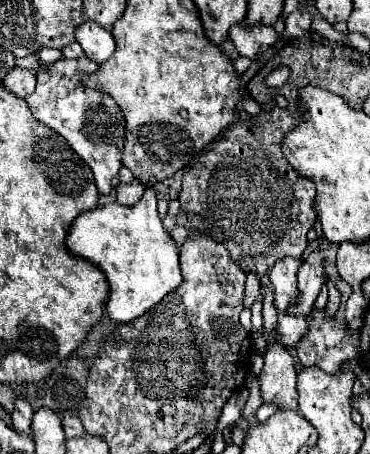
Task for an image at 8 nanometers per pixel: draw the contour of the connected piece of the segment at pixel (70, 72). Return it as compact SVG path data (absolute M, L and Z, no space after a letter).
M85 56L77 60L61 58L53 64L41 64L37 72L37 88L31 96L27 96L27 104L37 122L49 126L69 140L71 148L93 170L99 194L109 194L113 188L111 180L123 166L121 154L125 148L125 124L123 112L119 112L119 104L115 104L111 96L83 86L83 76L97 72L97 68L99 64Z

